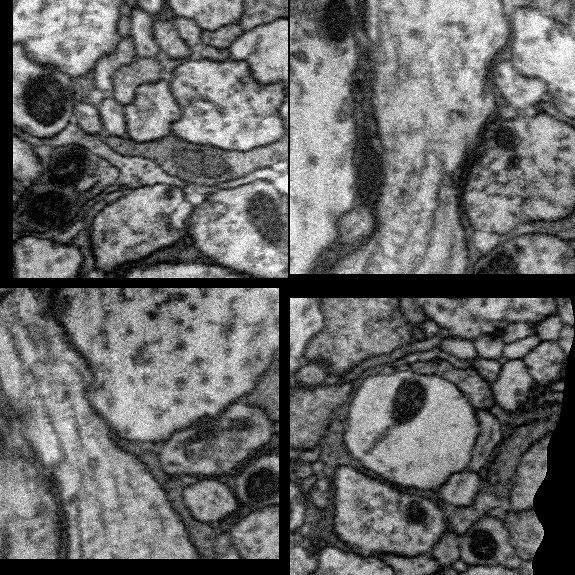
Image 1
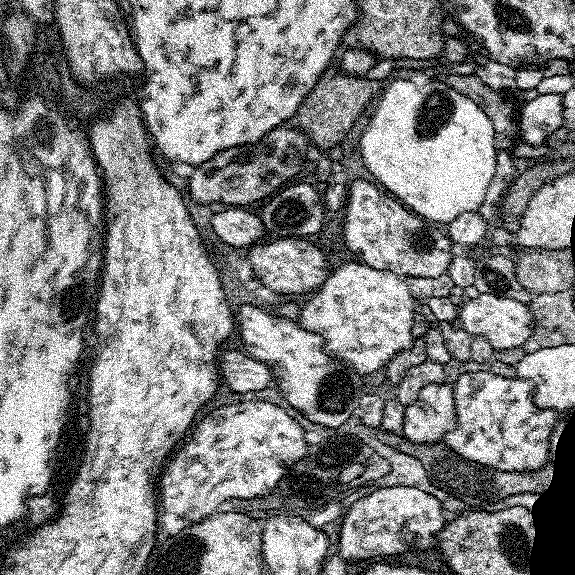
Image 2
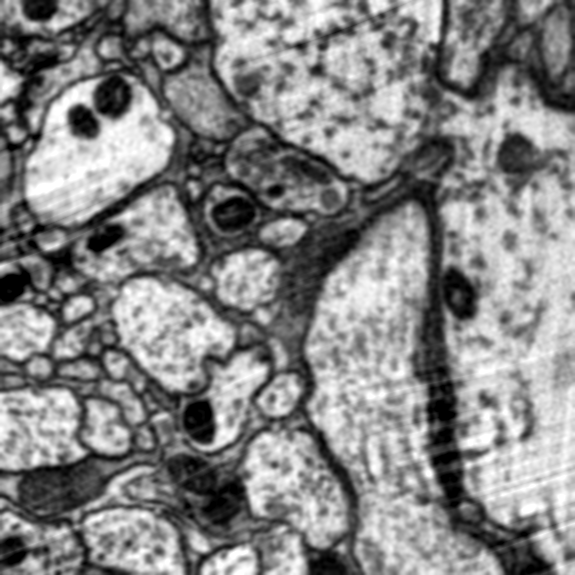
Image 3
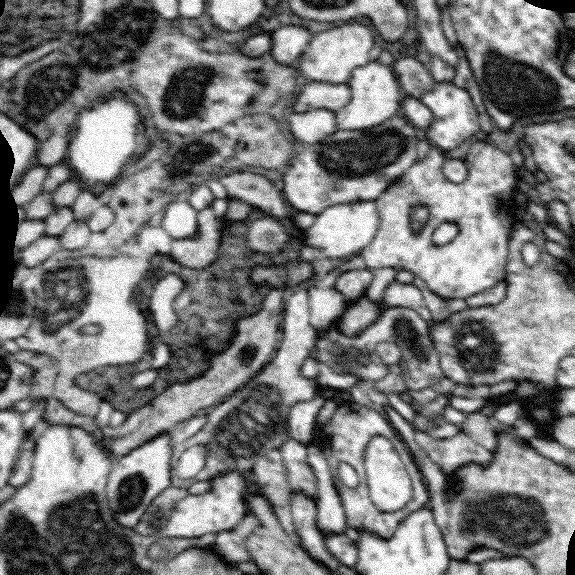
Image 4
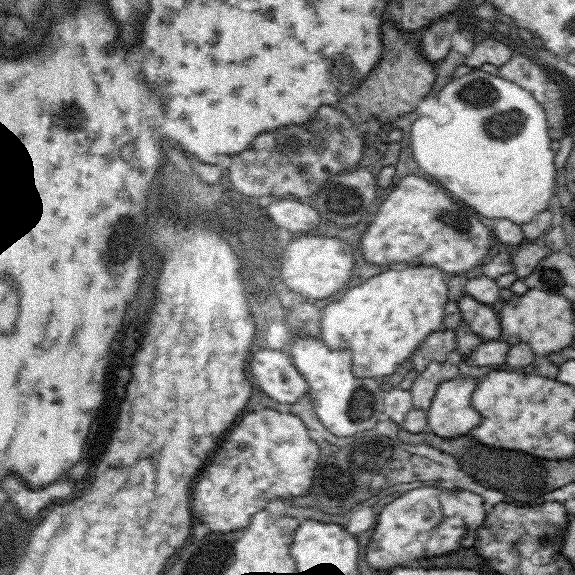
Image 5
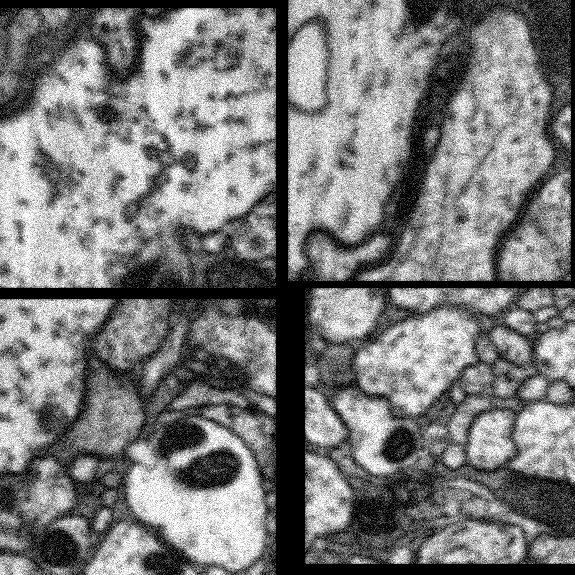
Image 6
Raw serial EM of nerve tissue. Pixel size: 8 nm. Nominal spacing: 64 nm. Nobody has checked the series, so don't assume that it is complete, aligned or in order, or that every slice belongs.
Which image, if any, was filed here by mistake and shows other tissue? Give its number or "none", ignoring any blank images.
4

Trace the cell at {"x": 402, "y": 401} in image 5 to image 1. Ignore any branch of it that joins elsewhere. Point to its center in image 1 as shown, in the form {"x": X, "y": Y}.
{"x": 89, "y": 120}

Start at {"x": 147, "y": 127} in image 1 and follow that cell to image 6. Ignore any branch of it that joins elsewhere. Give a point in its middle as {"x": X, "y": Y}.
{"x": 491, "y": 445}

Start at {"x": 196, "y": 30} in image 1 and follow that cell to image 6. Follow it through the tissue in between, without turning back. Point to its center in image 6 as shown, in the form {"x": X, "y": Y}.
{"x": 561, "y": 393}

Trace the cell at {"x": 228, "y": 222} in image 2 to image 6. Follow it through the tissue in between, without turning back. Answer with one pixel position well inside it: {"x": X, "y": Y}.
{"x": 10, "y": 569}

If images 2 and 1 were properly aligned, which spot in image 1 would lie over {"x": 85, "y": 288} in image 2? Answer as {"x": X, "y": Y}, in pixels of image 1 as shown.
{"x": 351, "y": 0}

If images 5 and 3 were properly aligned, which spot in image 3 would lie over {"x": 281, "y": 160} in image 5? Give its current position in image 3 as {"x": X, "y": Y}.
{"x": 299, "y": 181}

